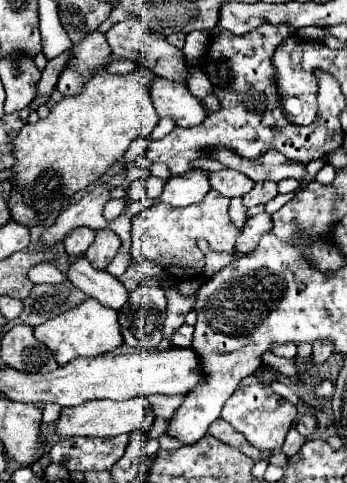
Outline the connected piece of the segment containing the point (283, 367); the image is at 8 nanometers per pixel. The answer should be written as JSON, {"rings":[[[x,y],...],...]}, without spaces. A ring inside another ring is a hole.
{"rings":[[[267,351],[262,356],[261,366],[269,366],[269,368],[273,368],[273,370],[277,370],[286,377],[290,378],[295,384],[299,384],[301,380],[295,368],[294,361],[294,358],[288,359],[278,357],[271,351]]]}

